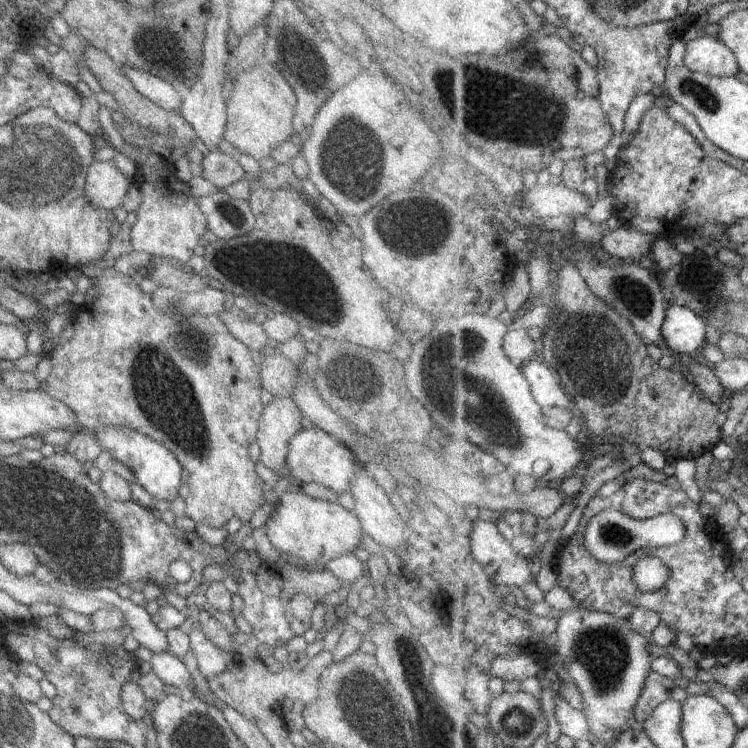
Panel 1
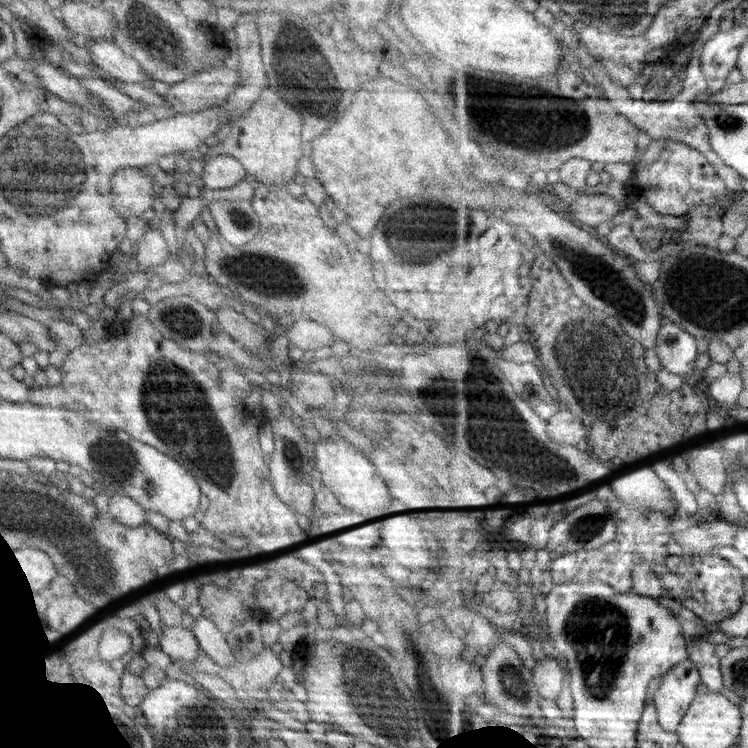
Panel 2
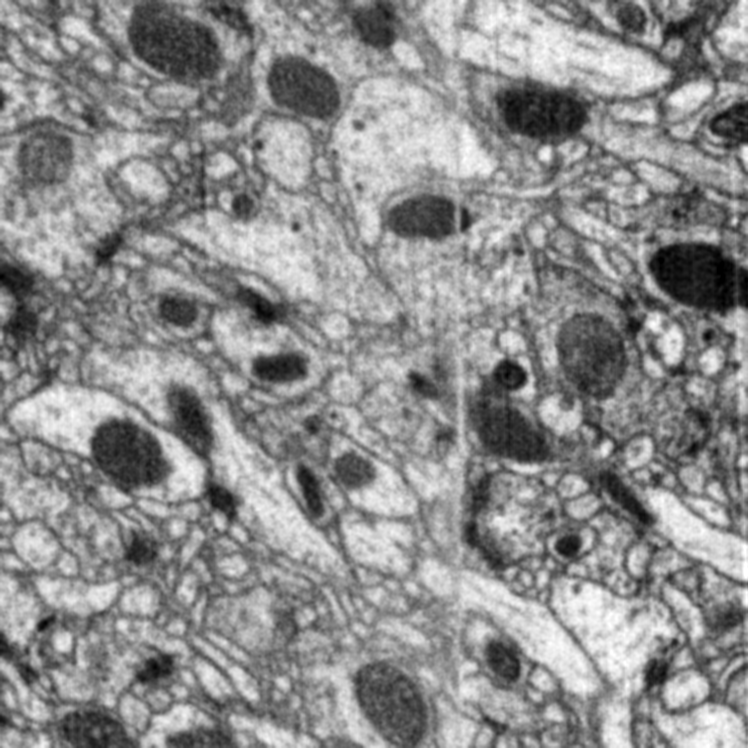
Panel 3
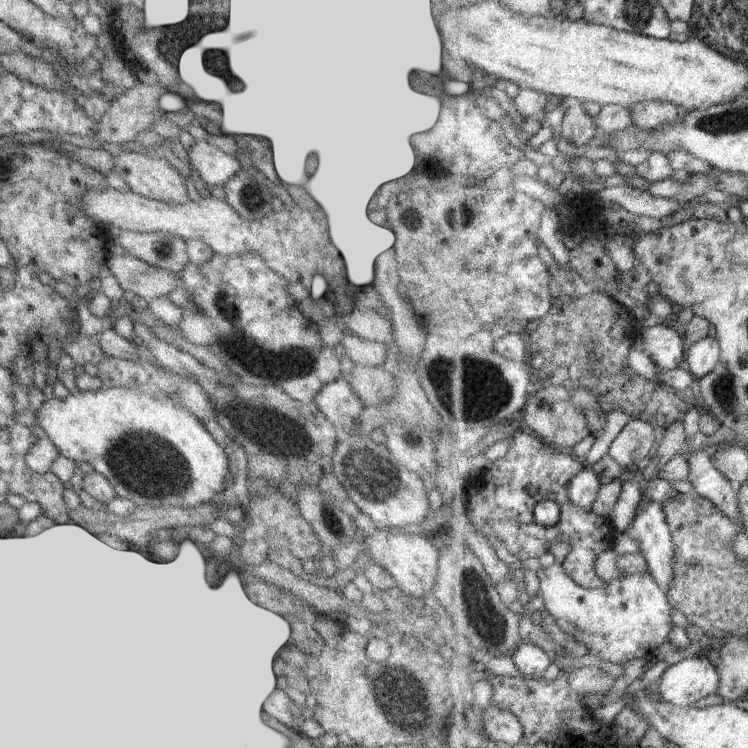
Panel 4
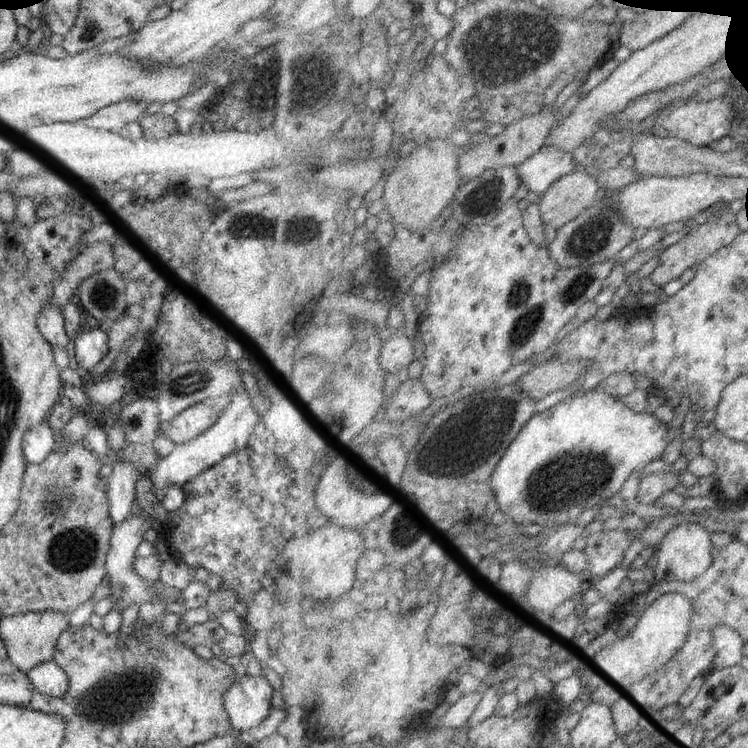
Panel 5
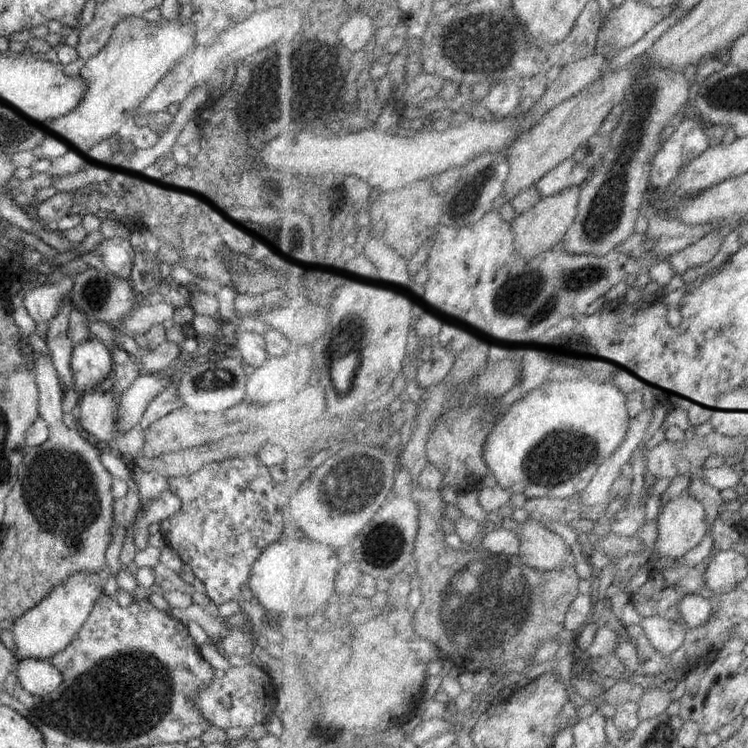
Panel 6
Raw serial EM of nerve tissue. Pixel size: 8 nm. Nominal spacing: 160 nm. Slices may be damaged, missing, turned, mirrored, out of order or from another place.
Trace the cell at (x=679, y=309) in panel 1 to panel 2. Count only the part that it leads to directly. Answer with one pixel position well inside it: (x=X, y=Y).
(x=678, y=351)

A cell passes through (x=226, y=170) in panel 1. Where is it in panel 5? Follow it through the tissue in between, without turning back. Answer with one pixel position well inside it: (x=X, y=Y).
(x=540, y=171)

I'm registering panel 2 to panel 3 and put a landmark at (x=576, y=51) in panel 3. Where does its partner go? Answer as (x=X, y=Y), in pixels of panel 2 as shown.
(x=578, y=57)

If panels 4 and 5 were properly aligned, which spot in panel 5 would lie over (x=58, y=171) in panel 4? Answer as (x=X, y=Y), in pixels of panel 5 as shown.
(x=686, y=174)

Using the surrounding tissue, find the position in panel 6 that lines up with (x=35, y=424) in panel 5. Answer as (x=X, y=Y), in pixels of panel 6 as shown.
(x=30, y=424)

